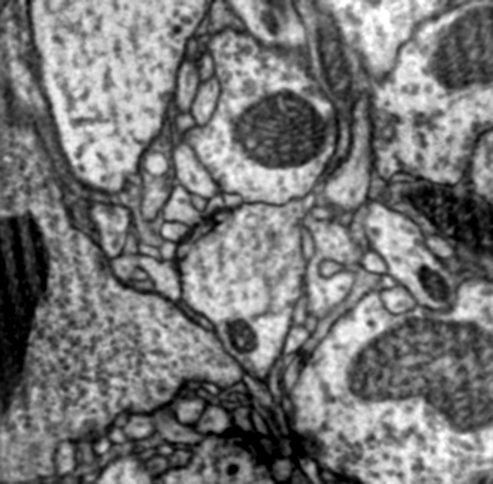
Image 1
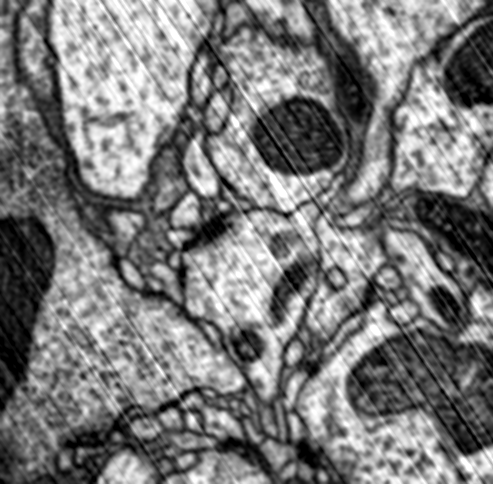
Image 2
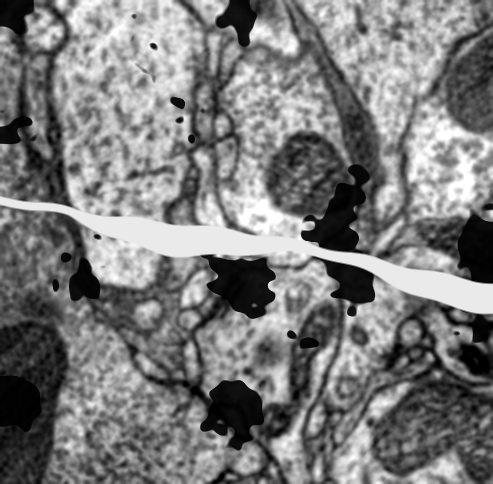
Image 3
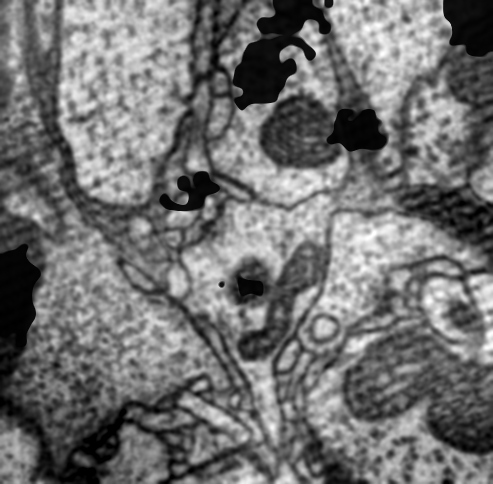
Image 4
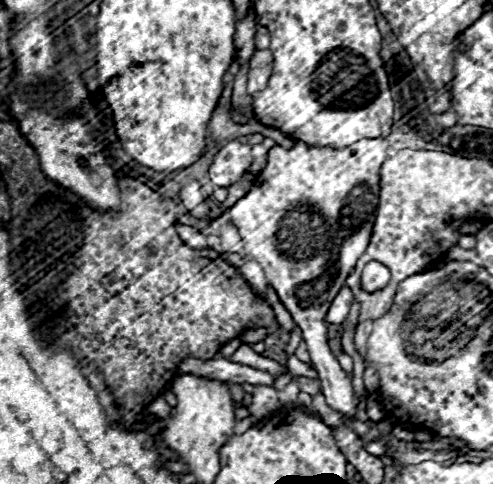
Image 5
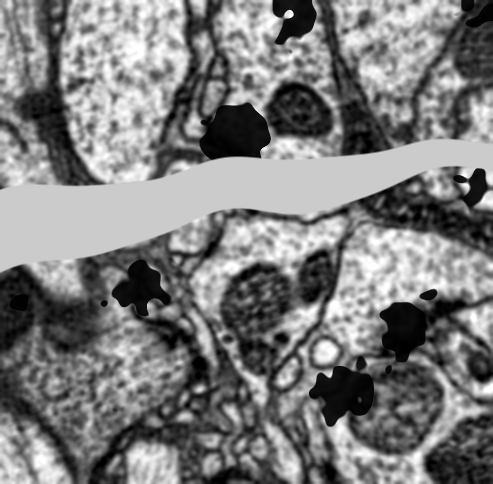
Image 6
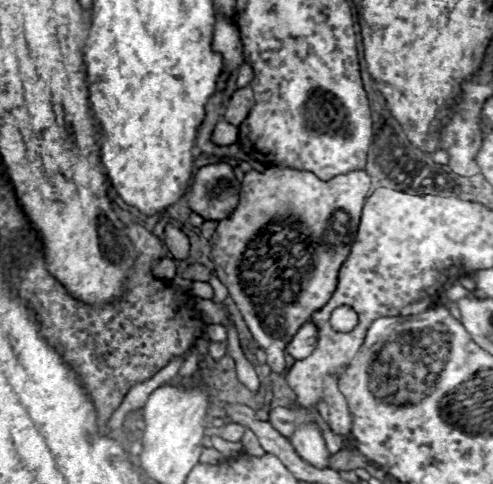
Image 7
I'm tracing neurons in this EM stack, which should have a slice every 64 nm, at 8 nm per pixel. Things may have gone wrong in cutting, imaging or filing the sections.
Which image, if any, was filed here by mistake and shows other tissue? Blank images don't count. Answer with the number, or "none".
none

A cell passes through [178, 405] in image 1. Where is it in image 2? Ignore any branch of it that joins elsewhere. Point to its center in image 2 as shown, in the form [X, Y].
[193, 420]

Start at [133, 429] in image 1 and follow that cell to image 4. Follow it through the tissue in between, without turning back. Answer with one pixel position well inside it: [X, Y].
[153, 421]

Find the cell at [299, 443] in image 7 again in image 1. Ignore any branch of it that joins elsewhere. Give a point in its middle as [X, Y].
[246, 275]

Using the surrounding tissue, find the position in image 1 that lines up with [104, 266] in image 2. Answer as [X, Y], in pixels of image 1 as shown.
[97, 265]

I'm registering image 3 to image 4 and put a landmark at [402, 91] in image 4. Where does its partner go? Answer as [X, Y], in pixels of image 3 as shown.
[406, 119]

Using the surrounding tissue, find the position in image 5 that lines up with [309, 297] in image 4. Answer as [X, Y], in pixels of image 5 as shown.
[360, 245]

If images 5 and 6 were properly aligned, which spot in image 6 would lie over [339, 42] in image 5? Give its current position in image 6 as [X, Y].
[296, 78]

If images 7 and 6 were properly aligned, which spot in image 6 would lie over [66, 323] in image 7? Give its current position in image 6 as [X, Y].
[52, 379]

